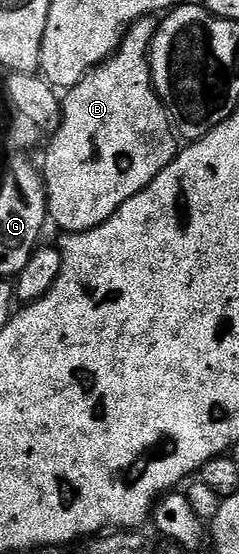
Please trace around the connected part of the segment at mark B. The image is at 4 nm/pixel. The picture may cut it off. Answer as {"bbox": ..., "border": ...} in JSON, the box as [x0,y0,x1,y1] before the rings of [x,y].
{"bbox":[41,16,179,233],"border":[[[151,16],[133,22],[118,49],[95,66],[73,86],[62,102],[62,123],[49,139],[46,159],[41,159],[42,179],[46,182],[46,209],[51,223],[65,233],[88,232],[104,224],[132,196],[136,196],[170,161],[178,157],[179,139],[166,112],[166,107],[158,99],[154,89],[154,78],[150,74],[150,46],[158,31],[159,19]]]}

